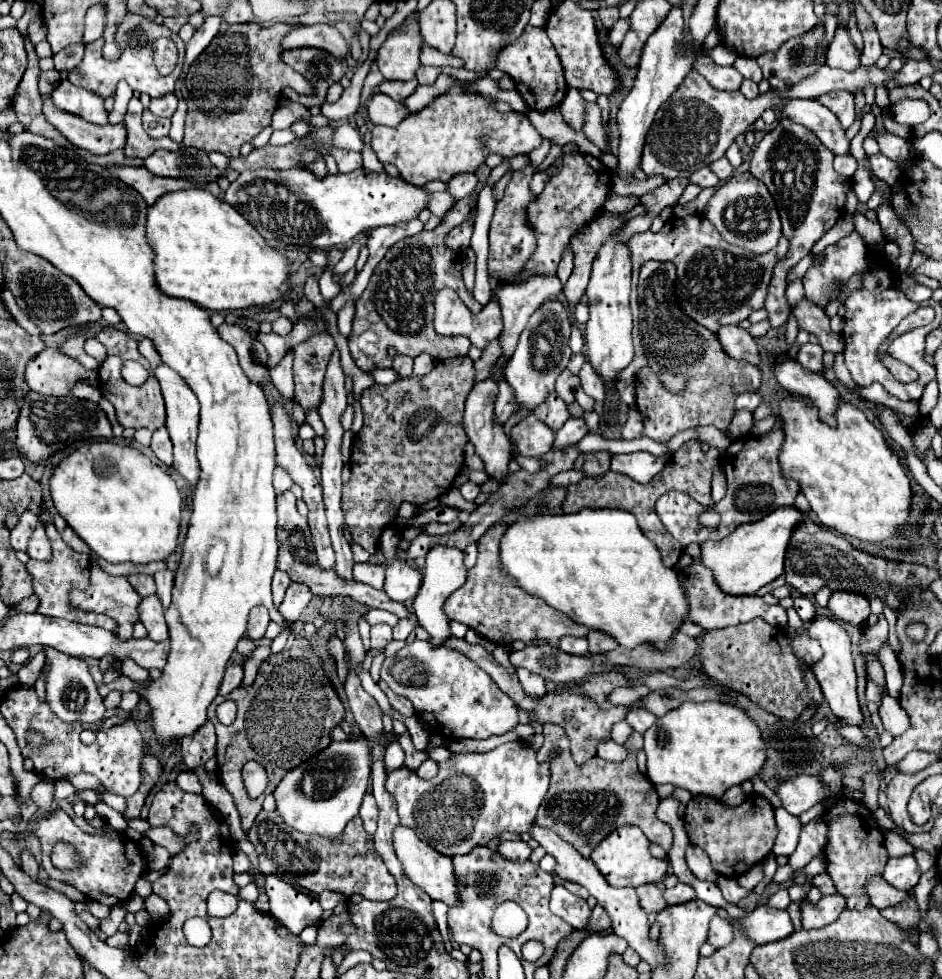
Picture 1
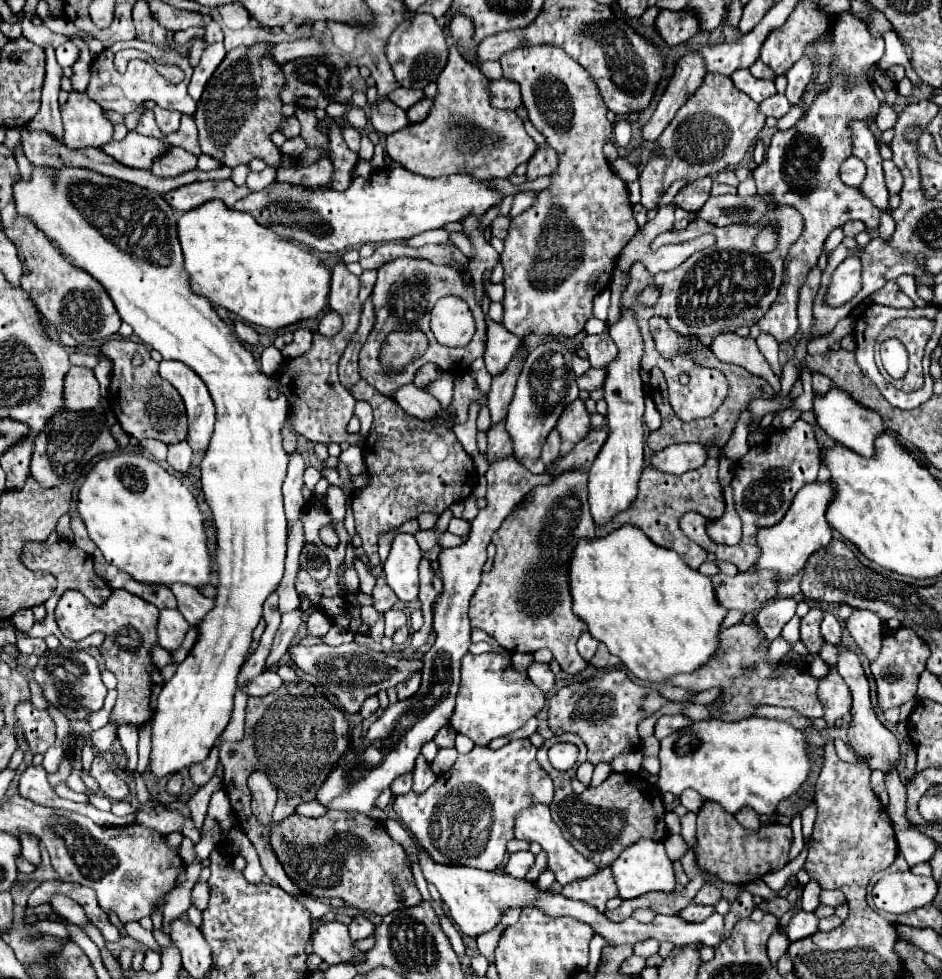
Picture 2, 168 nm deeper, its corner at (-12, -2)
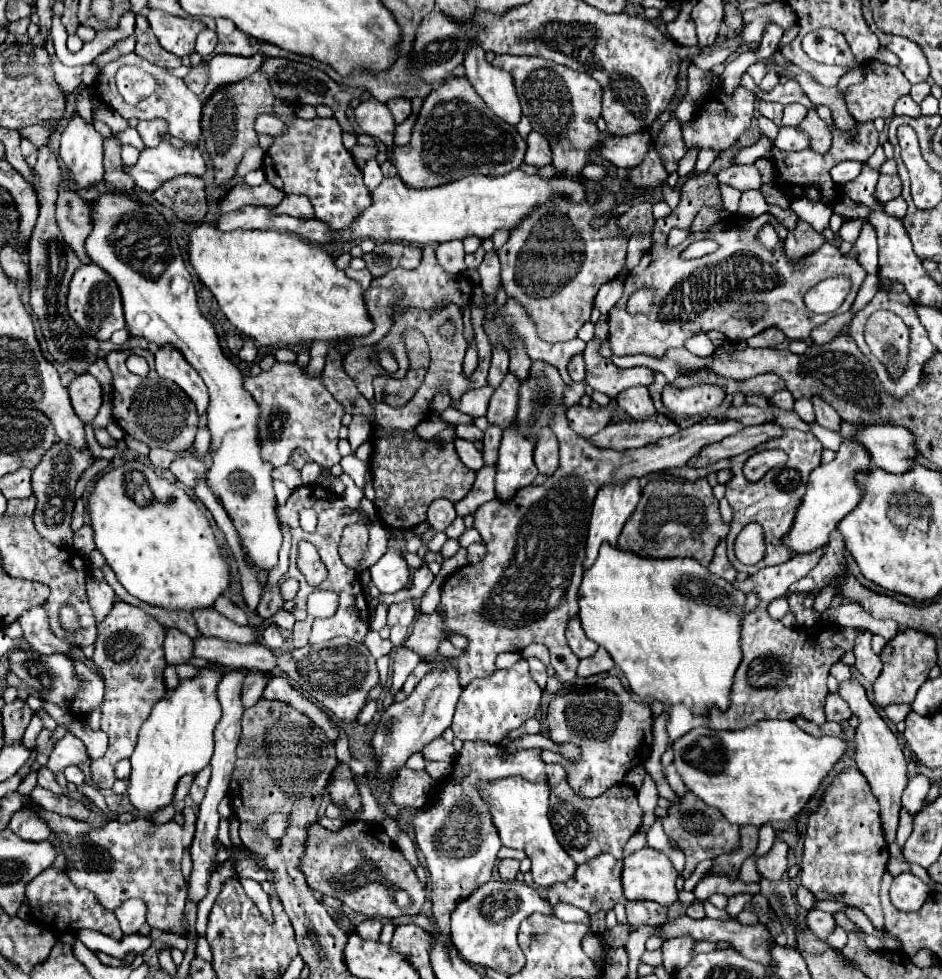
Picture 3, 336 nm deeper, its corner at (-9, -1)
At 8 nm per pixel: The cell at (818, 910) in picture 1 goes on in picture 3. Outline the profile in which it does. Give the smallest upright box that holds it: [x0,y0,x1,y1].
[827,927,847,949]

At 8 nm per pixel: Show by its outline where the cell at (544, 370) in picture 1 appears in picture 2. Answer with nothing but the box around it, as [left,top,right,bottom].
[506,340,578,474]

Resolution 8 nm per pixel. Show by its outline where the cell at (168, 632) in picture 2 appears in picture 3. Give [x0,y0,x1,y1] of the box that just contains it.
[163,627,193,665]

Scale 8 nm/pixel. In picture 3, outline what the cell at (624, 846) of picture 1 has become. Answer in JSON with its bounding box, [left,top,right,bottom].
[621,847,677,905]

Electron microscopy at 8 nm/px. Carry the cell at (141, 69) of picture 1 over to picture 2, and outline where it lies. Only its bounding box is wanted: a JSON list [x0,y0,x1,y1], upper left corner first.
[86,40,196,116]

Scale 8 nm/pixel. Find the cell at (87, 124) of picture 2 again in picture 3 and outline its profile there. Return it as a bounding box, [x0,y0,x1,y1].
[59,113,103,189]

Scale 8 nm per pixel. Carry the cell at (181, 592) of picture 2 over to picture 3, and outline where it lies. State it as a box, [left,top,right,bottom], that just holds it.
[191,607,255,643]

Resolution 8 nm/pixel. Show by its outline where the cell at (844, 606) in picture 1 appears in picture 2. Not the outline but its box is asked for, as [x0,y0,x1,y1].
[846,610,882,662]

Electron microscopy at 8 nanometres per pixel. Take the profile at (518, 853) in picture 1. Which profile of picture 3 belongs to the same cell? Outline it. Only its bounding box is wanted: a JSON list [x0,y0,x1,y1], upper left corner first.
[499,859,519,881]

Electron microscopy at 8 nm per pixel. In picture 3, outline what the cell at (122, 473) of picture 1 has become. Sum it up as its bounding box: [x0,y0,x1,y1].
[87,463,229,609]

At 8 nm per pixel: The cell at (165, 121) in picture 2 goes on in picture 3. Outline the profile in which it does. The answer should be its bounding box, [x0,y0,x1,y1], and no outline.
[137,119,167,147]

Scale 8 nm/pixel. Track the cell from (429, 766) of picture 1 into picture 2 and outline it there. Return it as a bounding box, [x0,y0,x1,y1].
[412,760,436,794]

